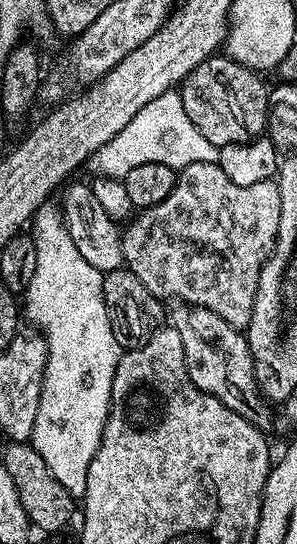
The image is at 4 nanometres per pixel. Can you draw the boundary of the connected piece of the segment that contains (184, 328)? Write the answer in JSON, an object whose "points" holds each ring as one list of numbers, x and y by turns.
{"points":[[174,303,168,309,167,320,172,328,179,330,179,338,183,338,183,358,185,359,187,374,191,378,191,382,199,390,209,392,215,398,219,398,223,402,223,406,235,410,235,414,247,418,257,428,268,429,268,424,270,423,270,426,274,423,275,416,274,413,273,416,269,413,270,405,265,397,261,395,257,386,257,379,253,376,253,359,251,358,251,350,249,349,246,333,240,328,231,326,223,318,219,318,219,314,194,304]]}

